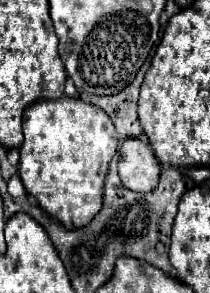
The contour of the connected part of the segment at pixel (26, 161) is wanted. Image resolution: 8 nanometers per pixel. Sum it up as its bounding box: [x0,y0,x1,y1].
[18,98,116,228]

